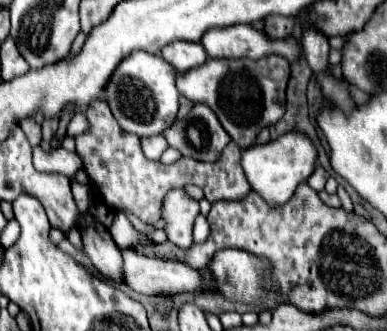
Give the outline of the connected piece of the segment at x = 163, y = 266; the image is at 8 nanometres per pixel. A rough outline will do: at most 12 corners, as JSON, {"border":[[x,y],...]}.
{"border":[[122,248],[122,282],[138,294],[206,292],[188,264]]}

